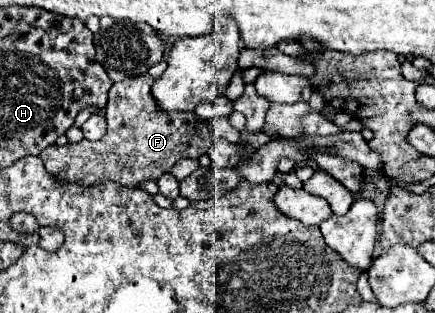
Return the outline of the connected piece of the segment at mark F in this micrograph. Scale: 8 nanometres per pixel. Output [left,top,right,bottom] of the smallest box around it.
[41,73,213,187]

